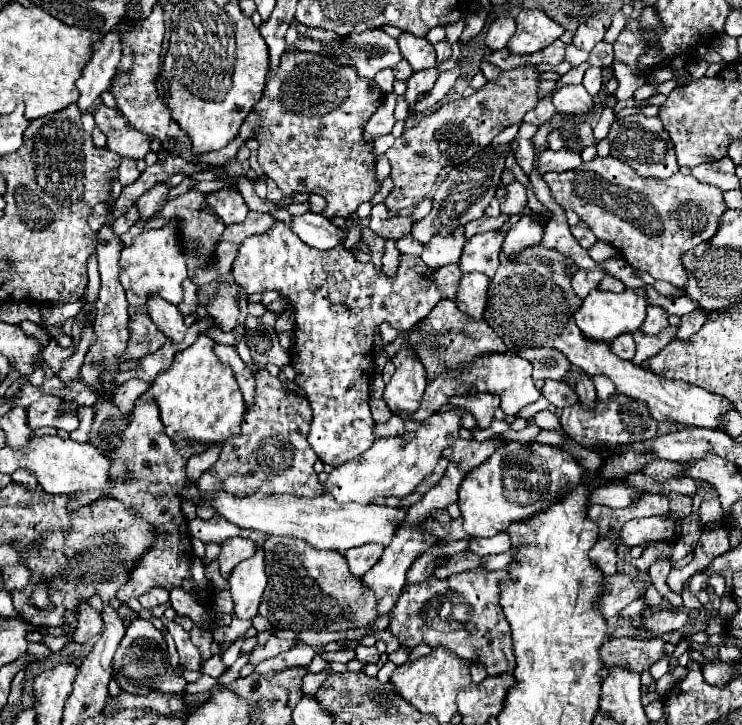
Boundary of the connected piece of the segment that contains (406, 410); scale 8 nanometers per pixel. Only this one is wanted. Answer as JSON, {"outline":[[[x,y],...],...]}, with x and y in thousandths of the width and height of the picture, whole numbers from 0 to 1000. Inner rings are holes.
{"outline":[[[550,481],[536,484],[528,492],[528,501],[534,503],[534,514],[518,537],[518,553],[528,572],[550,581],[571,548],[571,534],[577,528],[574,512],[561,490]]]}

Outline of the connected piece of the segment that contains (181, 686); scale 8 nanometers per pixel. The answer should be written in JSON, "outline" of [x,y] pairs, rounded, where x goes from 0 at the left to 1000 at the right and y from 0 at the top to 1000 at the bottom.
{"outline":[[[183,854],[162,884],[162,901],[156,901],[156,942],[178,959],[199,959],[199,953],[251,953],[251,937],[237,934],[226,909],[224,884],[218,873],[197,854]]]}

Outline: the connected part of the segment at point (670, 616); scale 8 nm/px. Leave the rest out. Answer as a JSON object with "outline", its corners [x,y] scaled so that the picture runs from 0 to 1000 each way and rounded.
{"outline":[[[906,840],[906,843],[887,843],[879,846],[868,854],[868,865],[879,870],[881,876],[892,876],[898,870],[919,868],[927,859],[927,848],[919,840]]]}

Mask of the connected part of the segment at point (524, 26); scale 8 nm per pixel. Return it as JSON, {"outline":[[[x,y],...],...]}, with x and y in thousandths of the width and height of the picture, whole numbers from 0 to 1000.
{"outline":[[[712,12],[695,23],[695,46],[685,57],[685,70],[693,76],[722,73],[760,46],[760,37],[747,32],[733,15]]]}

